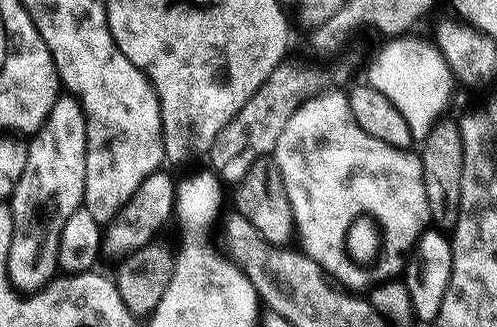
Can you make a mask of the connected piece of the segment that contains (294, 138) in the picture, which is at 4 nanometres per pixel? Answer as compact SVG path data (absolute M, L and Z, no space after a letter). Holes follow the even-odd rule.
M331 93L318 94L293 112L275 145L273 164L283 177L295 221L294 233L297 242L299 238L302 253L309 255L340 287L351 292L363 292L380 280L395 280L404 273L409 255L423 231L428 229L429 200L425 200L423 169L418 153L390 146L366 134L353 120L346 93ZM375 226L387 226L387 247L383 250L383 263L379 267L374 266L379 258L379 230Z

